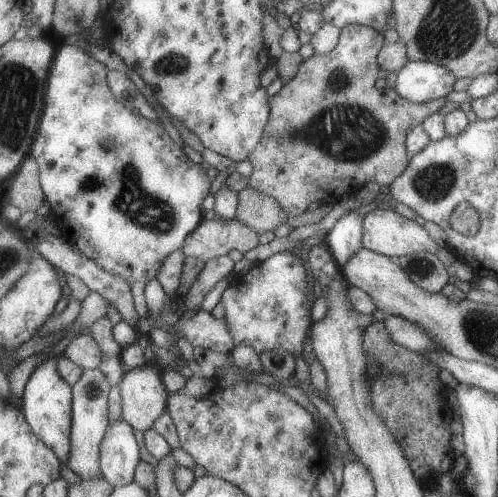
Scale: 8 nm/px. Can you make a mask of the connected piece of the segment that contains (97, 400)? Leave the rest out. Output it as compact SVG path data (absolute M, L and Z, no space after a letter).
M83 369L81 377L70 388L71 396L71 429L70 454L66 466L81 479L95 479L100 476L98 451L108 421L108 393L110 385L98 369Z

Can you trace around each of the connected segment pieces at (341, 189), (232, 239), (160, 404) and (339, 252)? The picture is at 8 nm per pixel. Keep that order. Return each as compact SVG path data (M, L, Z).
M349 23L340 29L340 36L337 45L328 54L314 53L307 60L302 61L298 67L297 73L286 84L282 84L281 90L274 96L268 98L270 106L270 119L267 120L267 125L263 128L261 137L257 142L256 148L251 150L251 153L246 159L251 163L251 175L247 178L247 186L252 187L259 193L271 197L272 200L279 206L279 209L287 217L300 216L303 214L310 203L331 204L337 203L341 196L349 196L353 190L361 188L369 181L376 182L381 185L390 185L390 183L403 172L407 167L409 158L406 154L404 146L406 135L409 130L415 126L421 125L423 120L426 120L432 113L437 113L438 109L447 102L446 98L436 99L427 103L411 103L399 97L392 87L386 86L383 89L375 88L375 81L382 76L381 69L376 62L378 51L384 46L385 40L381 33L360 26L359 24Z
M203 219L185 236L182 248L185 257L194 257L207 263L209 260L227 255L229 250L237 250L244 255L255 248L257 237L249 228L236 219Z
M145 364L129 369L120 386L121 417L133 431L145 433L166 411L168 393L161 381L161 369Z
M363 211L344 214L334 221L333 228L326 232L324 243L329 248L332 259L338 268L343 267L354 252L362 248Z

